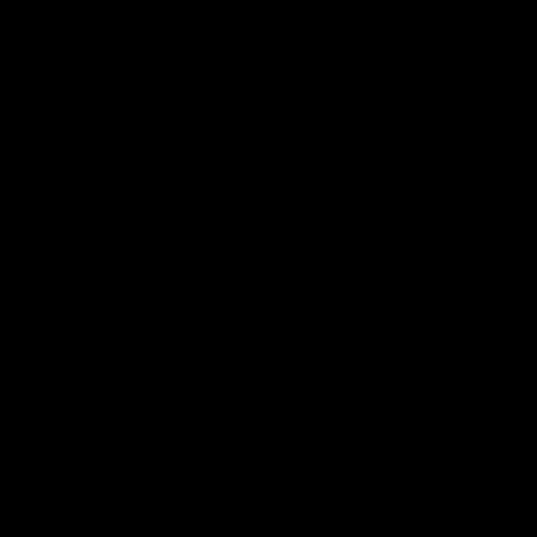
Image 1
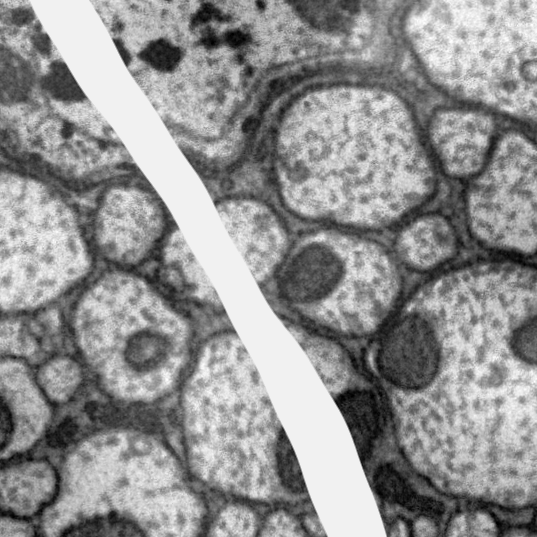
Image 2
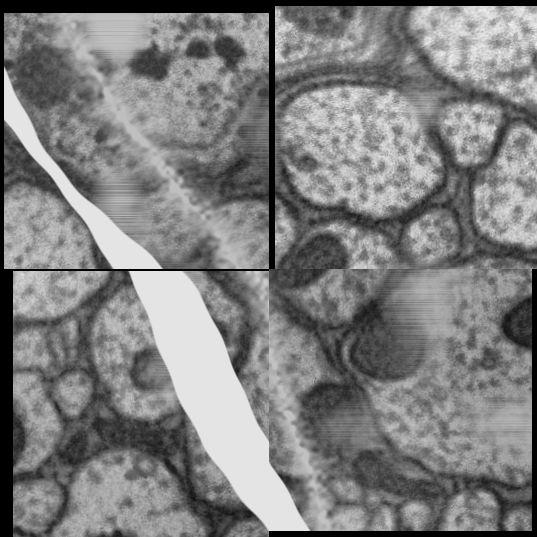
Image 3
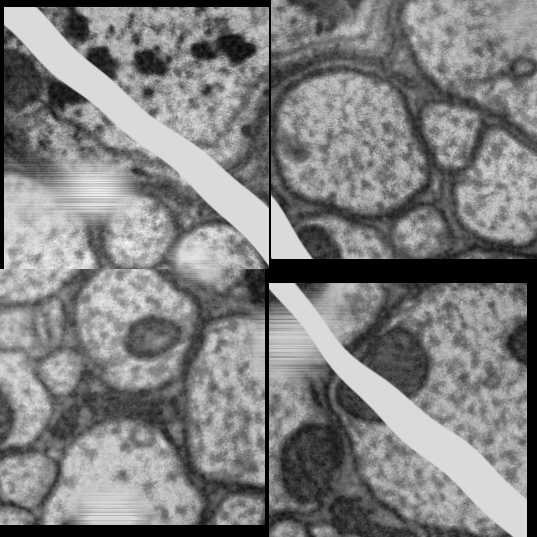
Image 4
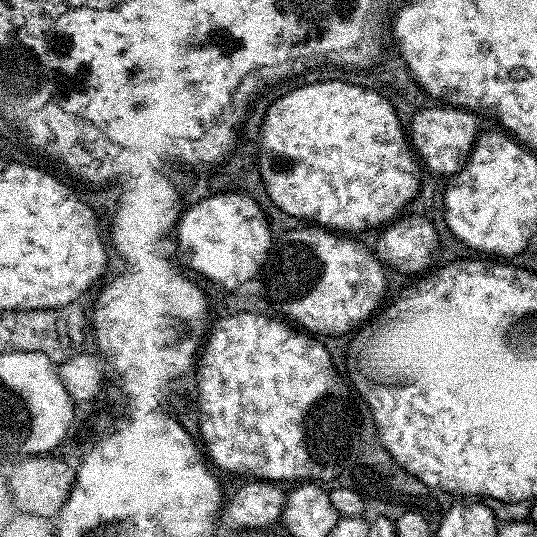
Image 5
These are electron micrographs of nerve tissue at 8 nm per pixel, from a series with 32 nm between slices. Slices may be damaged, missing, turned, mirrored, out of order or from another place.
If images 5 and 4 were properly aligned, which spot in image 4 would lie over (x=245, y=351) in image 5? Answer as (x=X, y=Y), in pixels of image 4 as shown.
(x=237, y=352)

